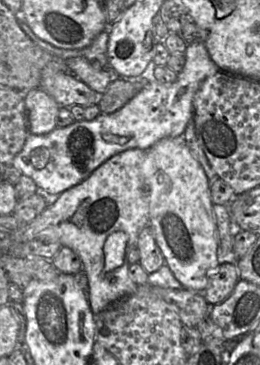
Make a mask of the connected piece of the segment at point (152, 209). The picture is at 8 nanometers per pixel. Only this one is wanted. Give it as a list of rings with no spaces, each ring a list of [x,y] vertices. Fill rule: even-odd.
[[[167,137],[145,151],[141,174],[149,188],[149,223],[165,264],[184,288],[203,293],[219,267],[216,220],[210,194],[210,181],[193,158],[184,138]]]

